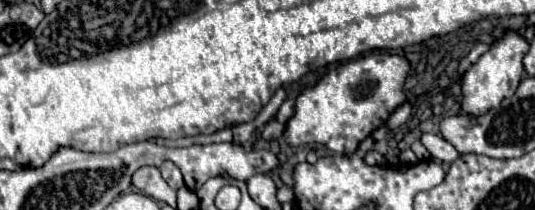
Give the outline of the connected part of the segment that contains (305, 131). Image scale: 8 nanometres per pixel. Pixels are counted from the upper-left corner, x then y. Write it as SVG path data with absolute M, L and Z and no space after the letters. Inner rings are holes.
M373 51L360 56L359 60L339 64L313 88L297 96L295 116L285 126L285 140L291 147L325 144L337 154L355 154L359 144L405 102L403 82L407 72L409 64L405 58L385 51Z

